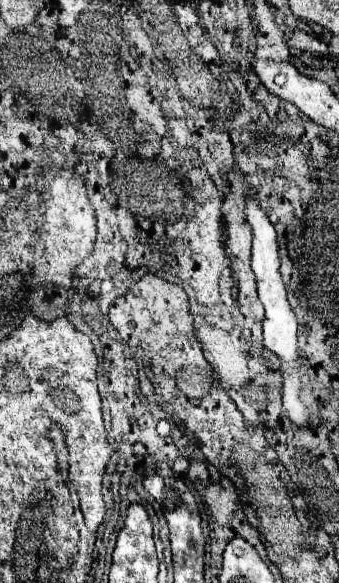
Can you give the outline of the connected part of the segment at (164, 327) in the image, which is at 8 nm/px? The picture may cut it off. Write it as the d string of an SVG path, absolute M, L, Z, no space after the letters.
M145 275L111 305L109 321L119 335L125 335L129 349L139 349L139 353L147 357L143 365L151 365L151 369L167 369L167 361L179 361L179 369L183 369L183 365L209 365L193 335L193 319L181 285Z

